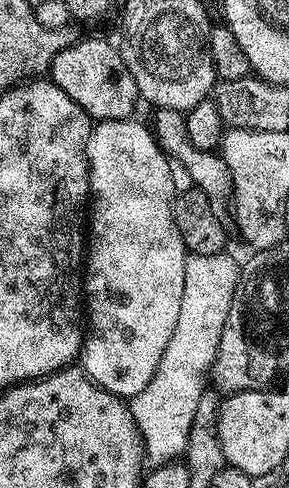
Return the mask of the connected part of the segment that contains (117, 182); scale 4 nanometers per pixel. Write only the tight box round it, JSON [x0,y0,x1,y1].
[80,119,188,399]

